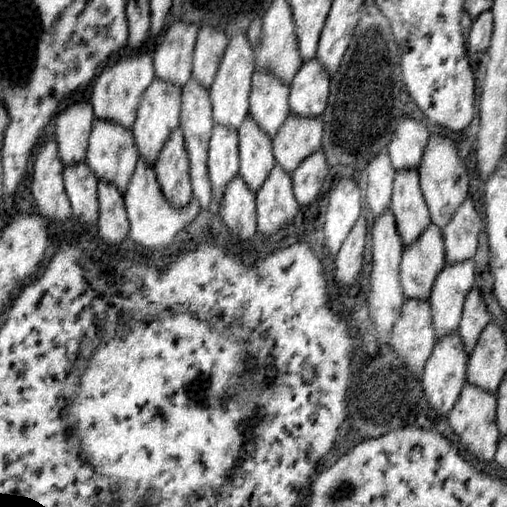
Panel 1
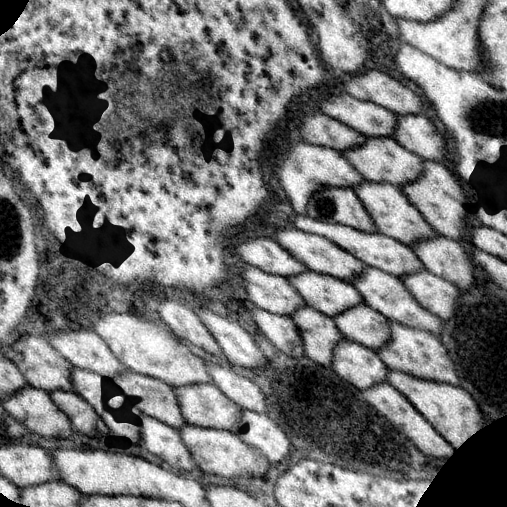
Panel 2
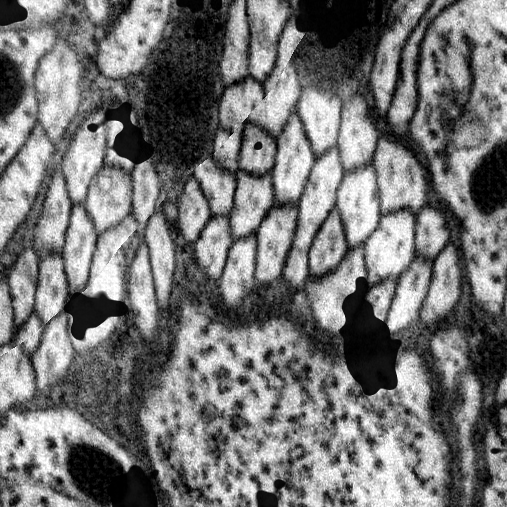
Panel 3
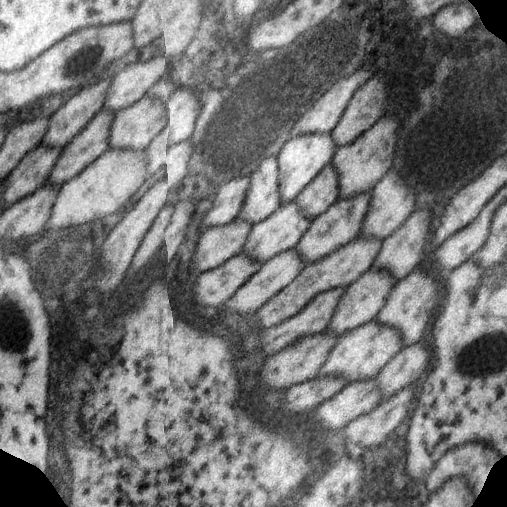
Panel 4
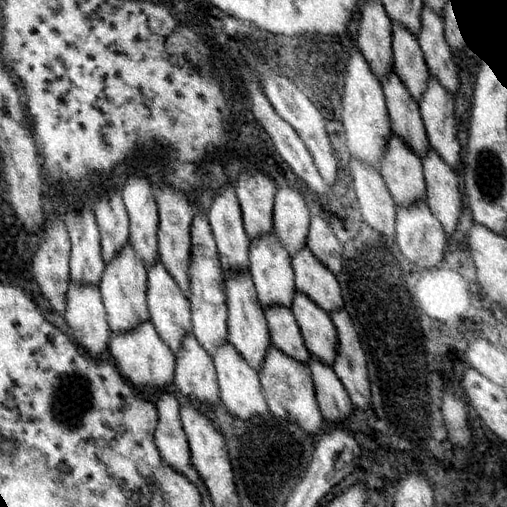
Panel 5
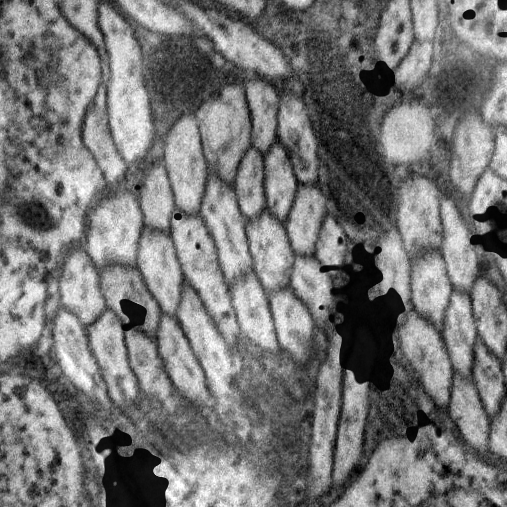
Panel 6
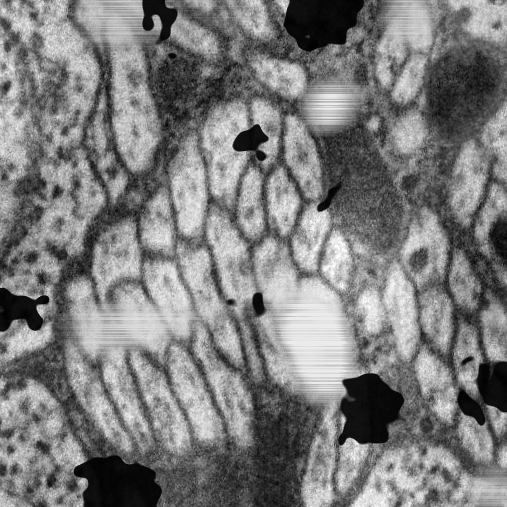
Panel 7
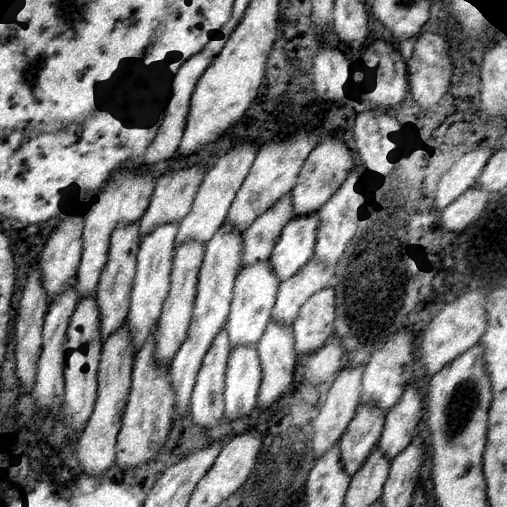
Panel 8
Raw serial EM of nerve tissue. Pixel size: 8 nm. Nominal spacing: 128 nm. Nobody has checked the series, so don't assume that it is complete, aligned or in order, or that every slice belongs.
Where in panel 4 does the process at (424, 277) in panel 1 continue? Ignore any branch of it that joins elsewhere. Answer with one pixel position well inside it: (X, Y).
(88, 144)

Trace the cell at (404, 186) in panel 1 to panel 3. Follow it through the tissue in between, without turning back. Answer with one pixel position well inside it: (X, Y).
(108, 201)

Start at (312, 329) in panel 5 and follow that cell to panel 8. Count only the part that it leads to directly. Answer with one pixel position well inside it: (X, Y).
(295, 248)

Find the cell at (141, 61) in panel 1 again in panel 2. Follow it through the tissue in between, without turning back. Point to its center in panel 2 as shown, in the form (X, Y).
(438, 195)

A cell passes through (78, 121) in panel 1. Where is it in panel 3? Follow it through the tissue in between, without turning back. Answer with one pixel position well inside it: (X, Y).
(432, 234)

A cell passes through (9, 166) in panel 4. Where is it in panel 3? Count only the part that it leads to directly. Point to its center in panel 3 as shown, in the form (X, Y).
(22, 277)

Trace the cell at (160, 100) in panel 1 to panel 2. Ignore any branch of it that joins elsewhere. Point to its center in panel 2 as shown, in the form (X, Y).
(390, 209)

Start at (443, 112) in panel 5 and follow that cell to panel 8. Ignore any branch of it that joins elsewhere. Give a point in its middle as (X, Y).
(403, 473)

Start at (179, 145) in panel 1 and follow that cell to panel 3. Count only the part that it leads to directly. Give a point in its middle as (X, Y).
(329, 246)

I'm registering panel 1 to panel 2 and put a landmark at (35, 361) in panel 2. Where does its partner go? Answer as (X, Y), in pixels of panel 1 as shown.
(447, 403)

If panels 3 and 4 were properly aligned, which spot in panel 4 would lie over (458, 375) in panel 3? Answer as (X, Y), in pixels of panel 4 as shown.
(361, 484)

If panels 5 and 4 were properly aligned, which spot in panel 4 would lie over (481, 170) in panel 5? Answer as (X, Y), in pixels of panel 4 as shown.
(75, 74)

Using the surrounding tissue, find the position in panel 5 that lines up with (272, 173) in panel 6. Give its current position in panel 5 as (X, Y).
(305, 317)

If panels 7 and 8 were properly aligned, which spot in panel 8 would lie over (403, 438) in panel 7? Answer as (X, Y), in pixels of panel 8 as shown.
(275, 490)

